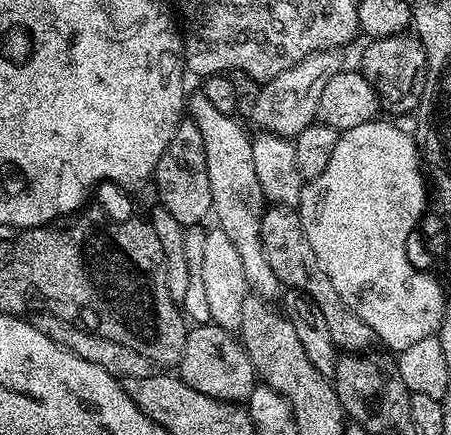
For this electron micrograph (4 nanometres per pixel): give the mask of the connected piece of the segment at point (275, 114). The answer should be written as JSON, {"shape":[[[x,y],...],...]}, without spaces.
{"shape":[[[320,49],[317,53],[308,53],[305,59],[301,59],[293,67],[281,71],[281,75],[262,82],[257,95],[257,103],[249,115],[250,120],[255,120],[260,125],[258,128],[262,132],[276,133],[278,137],[293,139],[301,131],[305,131],[305,127],[309,127],[316,120],[317,103],[321,103],[321,91],[325,91],[325,83],[329,83],[329,79],[333,79],[333,75],[337,75],[344,68],[339,55],[338,52],[330,49]]]}

